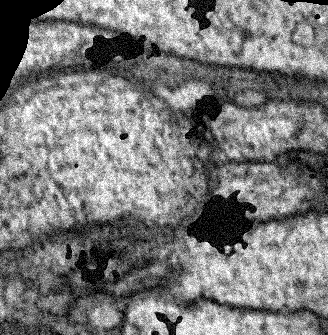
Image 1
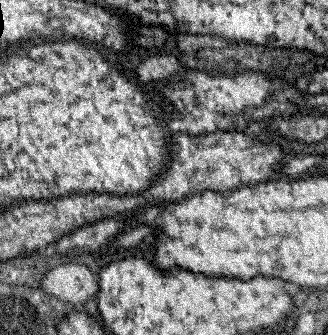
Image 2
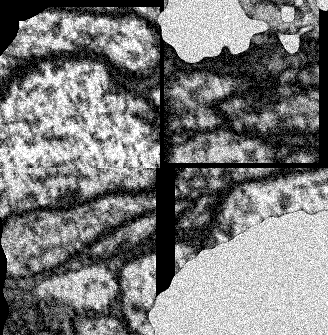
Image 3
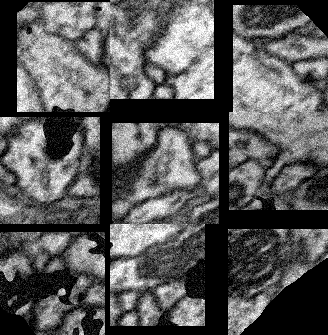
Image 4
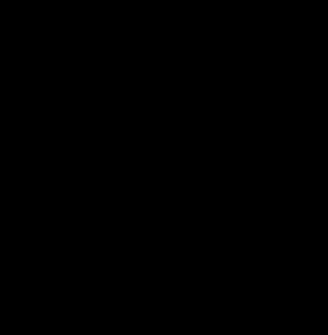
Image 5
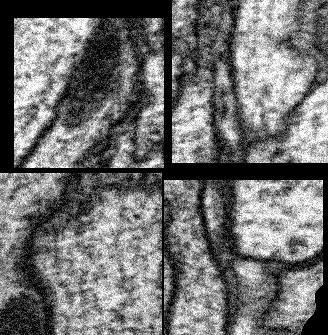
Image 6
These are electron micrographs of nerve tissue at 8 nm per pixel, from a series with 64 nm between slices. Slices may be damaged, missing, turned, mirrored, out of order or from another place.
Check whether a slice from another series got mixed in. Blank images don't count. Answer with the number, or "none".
4

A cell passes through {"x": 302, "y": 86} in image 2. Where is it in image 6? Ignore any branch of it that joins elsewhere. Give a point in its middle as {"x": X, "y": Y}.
{"x": 155, "y": 26}

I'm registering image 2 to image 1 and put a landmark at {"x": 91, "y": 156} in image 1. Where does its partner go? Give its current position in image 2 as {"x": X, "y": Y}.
{"x": 62, "y": 128}

